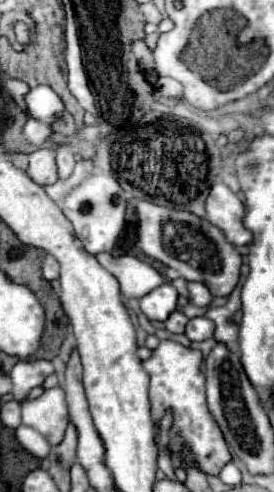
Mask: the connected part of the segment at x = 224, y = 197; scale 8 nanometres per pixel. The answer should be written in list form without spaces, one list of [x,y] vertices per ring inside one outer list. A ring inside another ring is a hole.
[[[217,183],[211,187],[205,209],[207,209],[207,221],[223,229],[229,243],[249,245],[253,241],[253,233],[243,225],[245,205],[227,185]]]

